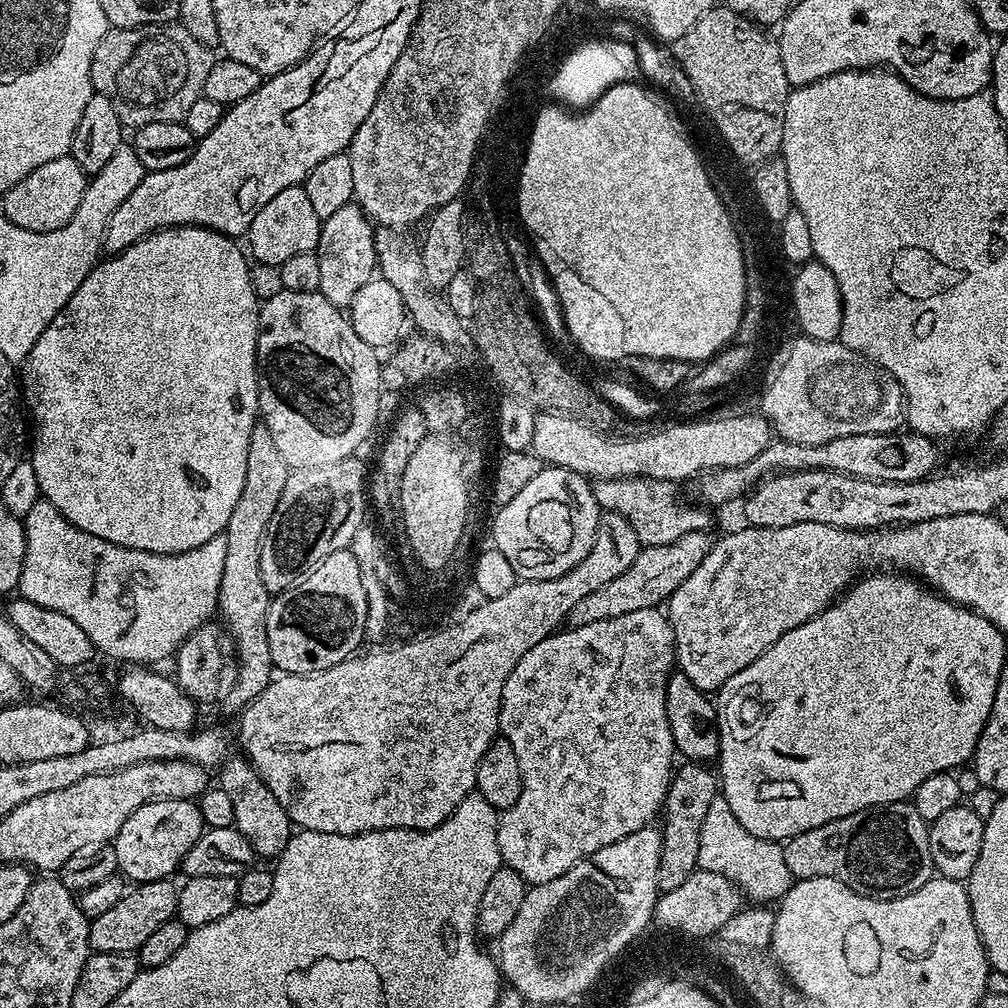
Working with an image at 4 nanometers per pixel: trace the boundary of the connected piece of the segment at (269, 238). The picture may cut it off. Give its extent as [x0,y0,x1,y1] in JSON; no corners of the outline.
[246,184,321,266]

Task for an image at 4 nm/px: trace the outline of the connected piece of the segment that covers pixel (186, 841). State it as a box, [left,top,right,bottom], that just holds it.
[114,800,205,884]

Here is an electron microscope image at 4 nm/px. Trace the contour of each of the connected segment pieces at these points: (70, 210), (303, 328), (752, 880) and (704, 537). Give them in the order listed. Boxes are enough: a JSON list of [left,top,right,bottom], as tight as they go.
[[2,154,89,230],[256,292,382,469],[698,798,794,906],[566,531,714,627]]

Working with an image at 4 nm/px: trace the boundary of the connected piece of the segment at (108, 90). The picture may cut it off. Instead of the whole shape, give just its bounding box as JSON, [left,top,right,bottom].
[90,22,213,130]

